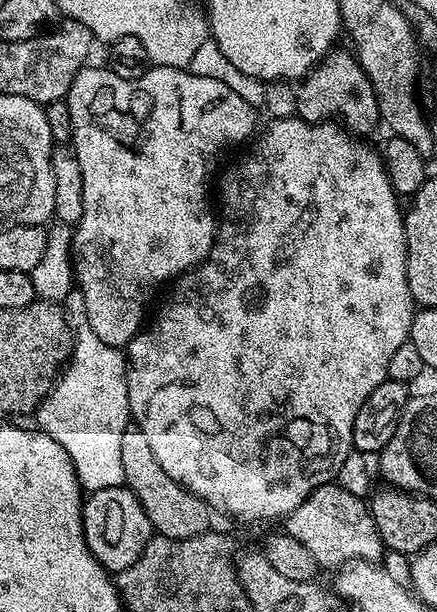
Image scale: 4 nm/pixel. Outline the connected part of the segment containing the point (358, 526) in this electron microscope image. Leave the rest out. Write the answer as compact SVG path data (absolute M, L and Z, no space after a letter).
M338 482L322 484L317 490L313 490L313 494L309 494L309 498L301 502L301 506L297 506L297 510L285 517L285 524L287 535L297 538L297 542L301 542L301 546L305 546L309 554L313 554L313 558L323 570L338 570L344 564L356 562L379 562L382 561L382 556L385 556L383 540L377 534L368 501L357 494L349 494L349 490L342 488Z

